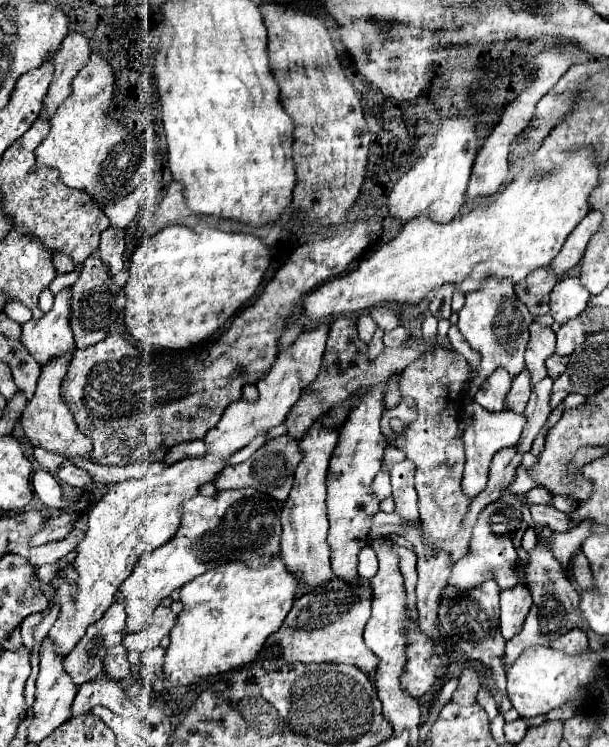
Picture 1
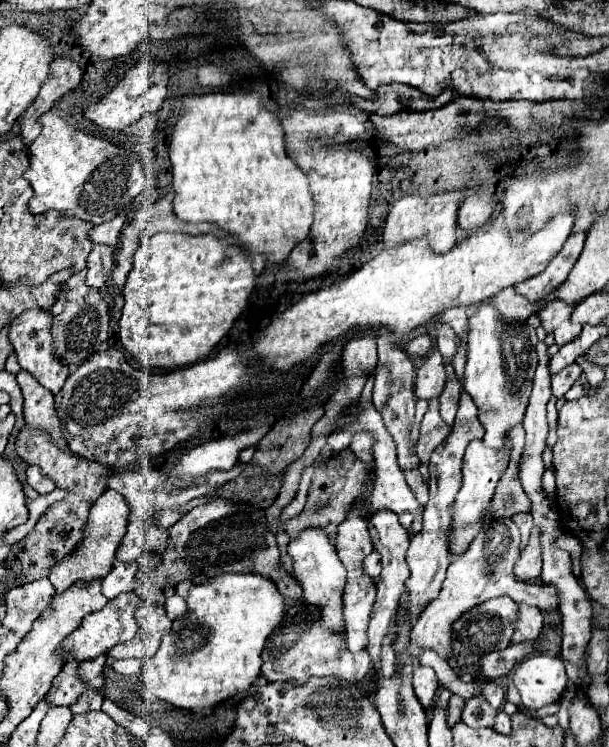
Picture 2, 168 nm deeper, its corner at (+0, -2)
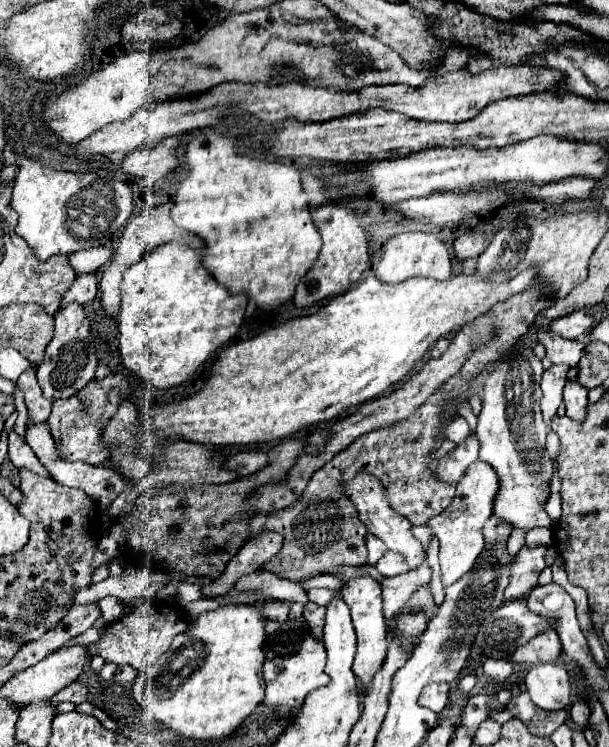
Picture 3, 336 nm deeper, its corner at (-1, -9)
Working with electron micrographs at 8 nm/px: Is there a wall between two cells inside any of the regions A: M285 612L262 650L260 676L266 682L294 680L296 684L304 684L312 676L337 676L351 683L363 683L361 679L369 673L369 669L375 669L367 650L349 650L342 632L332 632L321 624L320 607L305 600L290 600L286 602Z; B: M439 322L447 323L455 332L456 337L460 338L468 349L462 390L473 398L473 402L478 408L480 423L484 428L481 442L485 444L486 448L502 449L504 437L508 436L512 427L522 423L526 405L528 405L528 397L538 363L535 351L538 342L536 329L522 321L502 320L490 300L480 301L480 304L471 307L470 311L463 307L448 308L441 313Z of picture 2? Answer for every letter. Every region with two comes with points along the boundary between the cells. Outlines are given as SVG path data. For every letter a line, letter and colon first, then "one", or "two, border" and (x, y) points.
A: one
B: two, border (469, 311), (467, 316), (468, 325), (466, 327), (466, 344), (468, 348)

